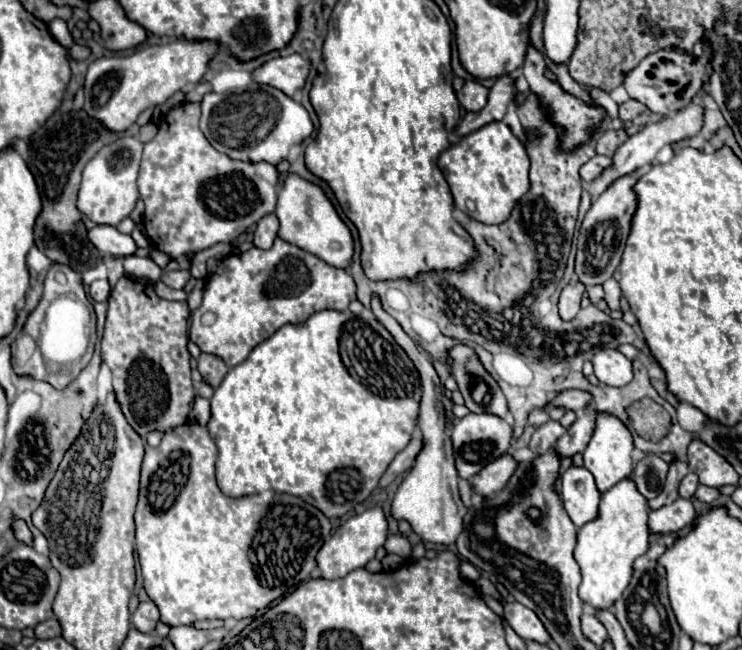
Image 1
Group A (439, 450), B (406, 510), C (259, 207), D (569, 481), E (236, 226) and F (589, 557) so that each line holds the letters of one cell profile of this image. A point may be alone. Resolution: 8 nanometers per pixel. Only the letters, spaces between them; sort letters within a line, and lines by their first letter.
A B
C E
D
F

